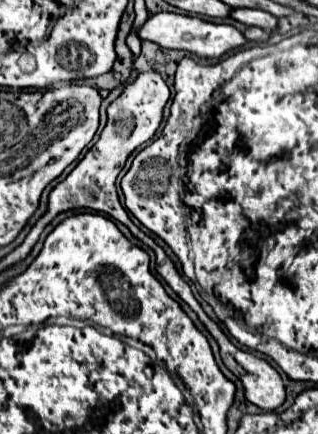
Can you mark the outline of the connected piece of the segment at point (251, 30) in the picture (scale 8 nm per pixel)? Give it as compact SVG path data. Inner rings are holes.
M247 27L245 33L243 33L249 41L257 41L257 43L265 43L269 39L269 33L265 29L259 29L259 27Z

